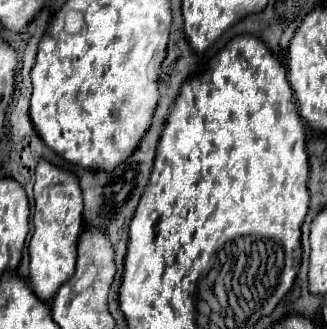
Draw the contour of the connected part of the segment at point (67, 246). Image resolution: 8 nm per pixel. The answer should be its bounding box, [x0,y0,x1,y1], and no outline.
[30,161,82,301]

